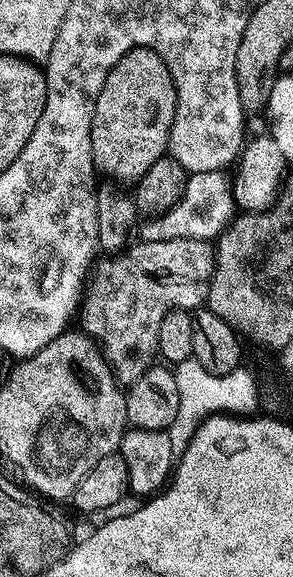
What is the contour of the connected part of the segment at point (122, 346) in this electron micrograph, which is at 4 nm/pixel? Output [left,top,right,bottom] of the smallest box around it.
[80,250,210,386]

